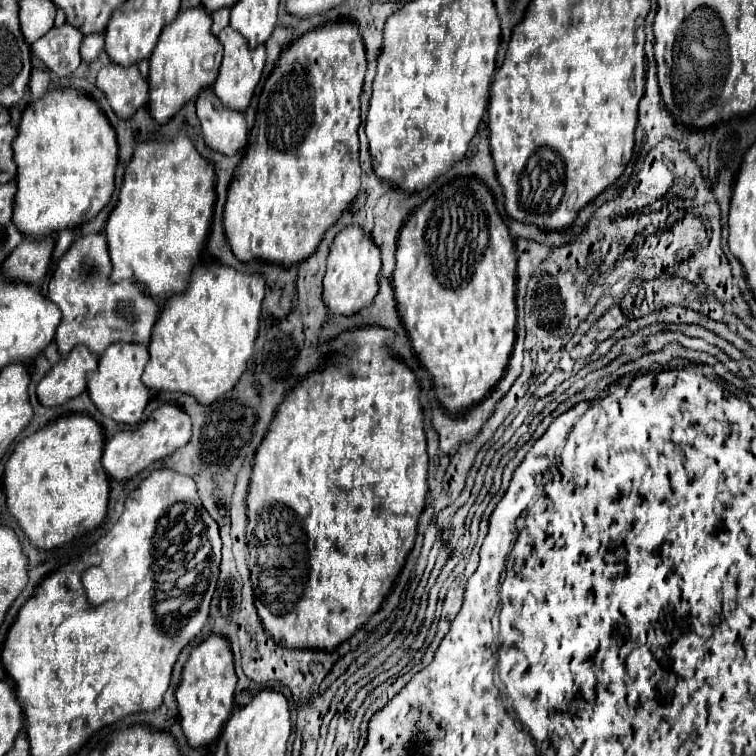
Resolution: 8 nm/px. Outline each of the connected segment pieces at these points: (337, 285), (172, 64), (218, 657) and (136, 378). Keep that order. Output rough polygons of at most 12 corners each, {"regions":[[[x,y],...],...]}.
{"regions":[[[359,225],[333,241],[323,295],[351,315],[377,295],[381,253]],[[205,7],[161,31],[149,111],[167,123],[211,87],[221,43]],[[223,635],[201,641],[175,691],[191,747],[215,741],[237,675]],[[117,341],[87,393],[105,417],[141,421],[149,389],[145,343]]]}

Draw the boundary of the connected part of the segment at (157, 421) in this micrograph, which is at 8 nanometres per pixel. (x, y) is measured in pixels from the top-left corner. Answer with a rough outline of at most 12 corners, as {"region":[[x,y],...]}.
{"region":[[163,403],[135,431],[105,445],[109,477],[123,481],[191,439],[183,407]]}

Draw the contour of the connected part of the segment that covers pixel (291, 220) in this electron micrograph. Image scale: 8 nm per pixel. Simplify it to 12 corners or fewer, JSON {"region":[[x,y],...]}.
{"region":[[303,33],[259,95],[223,227],[309,257],[359,193],[365,43]]}

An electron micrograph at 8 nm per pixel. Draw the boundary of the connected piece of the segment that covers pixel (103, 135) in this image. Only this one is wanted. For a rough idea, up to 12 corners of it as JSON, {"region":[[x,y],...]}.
{"region":[[97,101],[21,111],[13,223],[47,237],[111,199],[117,139]]}

